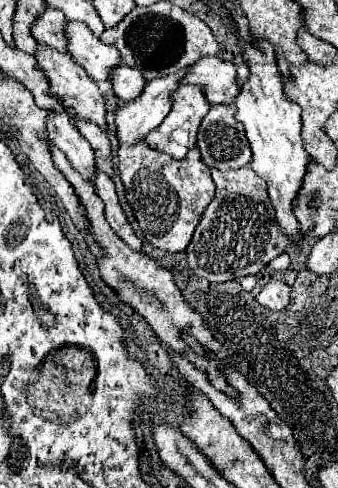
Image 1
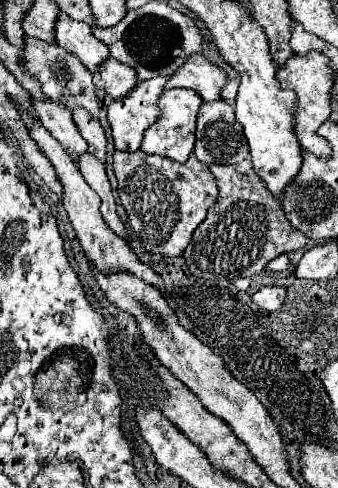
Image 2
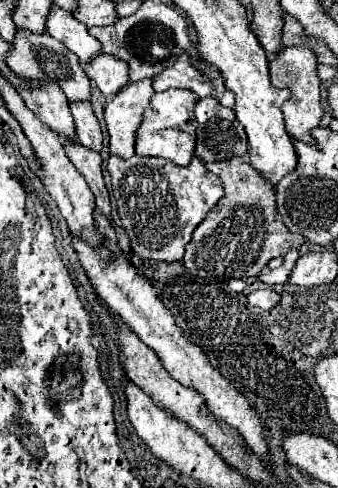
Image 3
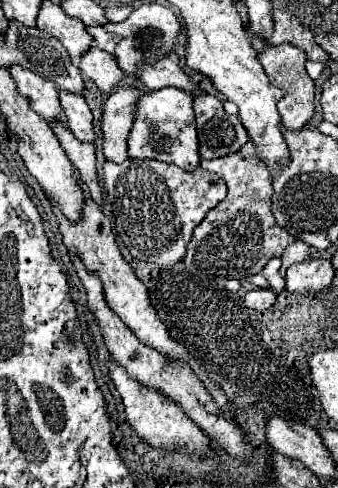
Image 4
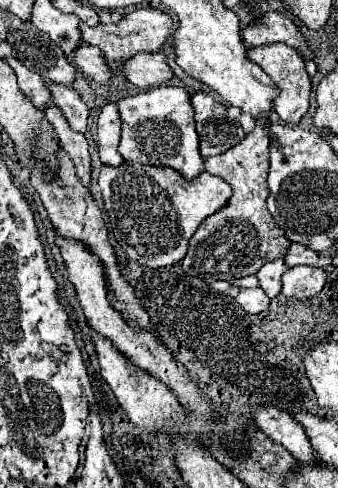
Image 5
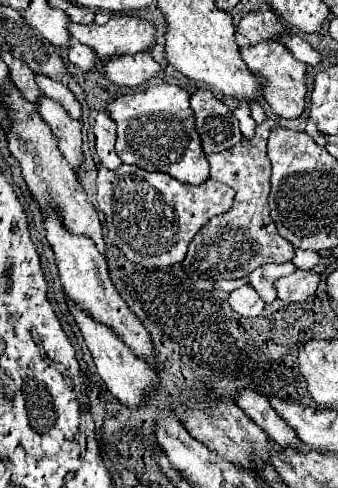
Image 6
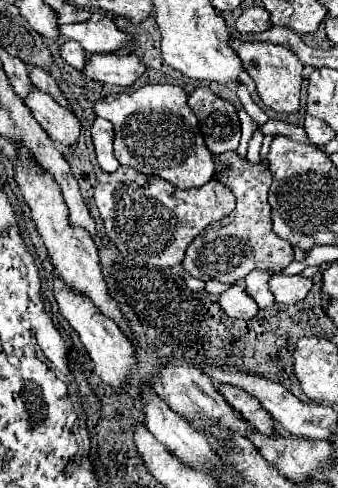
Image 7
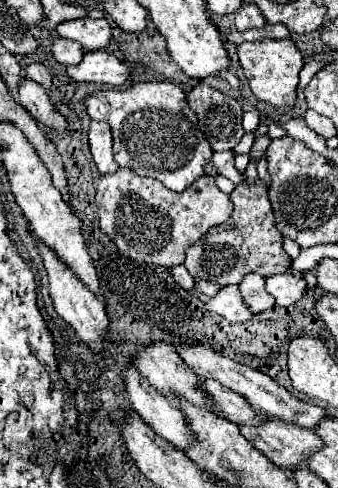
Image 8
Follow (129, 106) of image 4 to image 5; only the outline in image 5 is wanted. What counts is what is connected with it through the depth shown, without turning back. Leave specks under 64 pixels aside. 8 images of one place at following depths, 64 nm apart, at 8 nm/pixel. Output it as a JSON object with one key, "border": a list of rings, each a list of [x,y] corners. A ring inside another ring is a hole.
{"border":[[[114,102],[106,104],[98,116],[98,154],[102,164],[120,166],[124,160],[118,154],[116,146],[120,142],[120,112]]]}

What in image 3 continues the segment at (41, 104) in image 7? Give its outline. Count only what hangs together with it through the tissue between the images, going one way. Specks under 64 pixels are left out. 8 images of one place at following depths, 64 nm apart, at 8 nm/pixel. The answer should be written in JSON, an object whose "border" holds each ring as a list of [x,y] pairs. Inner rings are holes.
{"border":[[[64,140],[64,148],[68,158],[72,160],[72,164],[80,170],[80,174],[86,178],[86,184],[90,186],[92,194],[96,196],[96,206],[100,208],[100,212],[104,216],[110,218],[110,198],[108,198],[108,190],[104,186],[104,178],[102,178],[102,158],[98,152],[92,152],[90,148],[84,148],[82,144],[72,144],[72,140]]]}

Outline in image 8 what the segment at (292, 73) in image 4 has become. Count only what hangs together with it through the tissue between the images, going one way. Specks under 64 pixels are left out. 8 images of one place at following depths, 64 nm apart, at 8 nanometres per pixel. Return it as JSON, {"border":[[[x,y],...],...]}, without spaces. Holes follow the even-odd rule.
{"border":[[[258,40],[258,42],[242,42],[238,44],[238,58],[244,76],[248,78],[248,86],[254,96],[262,102],[268,102],[276,108],[292,106],[296,100],[298,88],[298,72],[302,70],[302,54],[294,40]]]}

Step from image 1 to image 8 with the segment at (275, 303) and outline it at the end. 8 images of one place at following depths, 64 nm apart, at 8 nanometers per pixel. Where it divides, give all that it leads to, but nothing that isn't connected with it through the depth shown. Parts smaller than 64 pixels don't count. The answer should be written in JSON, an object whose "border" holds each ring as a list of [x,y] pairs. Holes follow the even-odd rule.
{"border":[[[224,286],[214,298],[210,298],[204,308],[212,314],[226,318],[228,322],[246,322],[252,318],[252,312],[240,300],[238,286]]]}

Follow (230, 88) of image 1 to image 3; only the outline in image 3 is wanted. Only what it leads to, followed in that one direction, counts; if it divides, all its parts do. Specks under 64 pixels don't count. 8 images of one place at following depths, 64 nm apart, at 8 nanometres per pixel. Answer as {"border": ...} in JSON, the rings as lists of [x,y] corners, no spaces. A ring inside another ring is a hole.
{"border":[[[180,54],[172,66],[160,72],[160,76],[152,76],[152,88],[154,92],[164,92],[168,88],[186,88],[192,90],[198,98],[212,96],[212,86],[208,78],[204,78],[194,68],[194,60],[188,54]]]}

